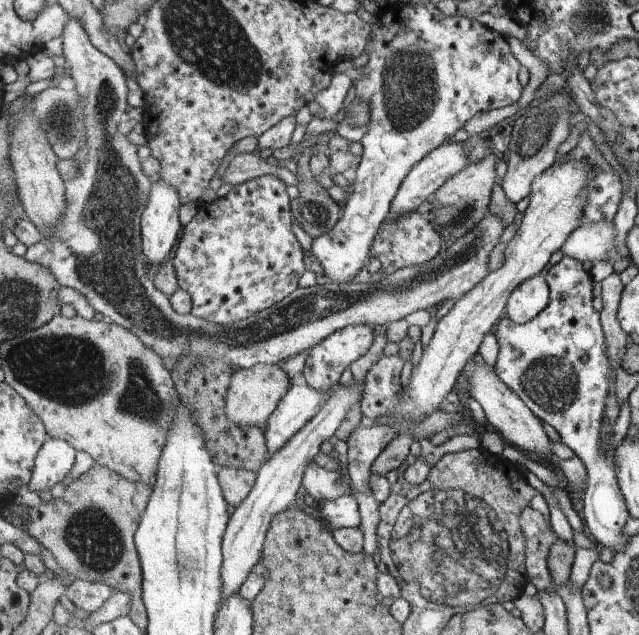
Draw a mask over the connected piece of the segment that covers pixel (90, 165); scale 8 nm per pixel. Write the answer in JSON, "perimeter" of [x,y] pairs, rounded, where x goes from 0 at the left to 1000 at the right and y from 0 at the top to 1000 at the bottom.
{"perimeter":[[[119,30],[108,31],[97,61],[99,90],[110,102],[110,121],[117,126],[117,137],[128,151],[124,173],[128,173],[133,181],[136,227],[113,250],[119,252],[124,260],[124,276],[102,287],[108,317],[106,329],[99,351],[88,365],[83,365],[83,373],[78,376],[78,383],[83,383],[83,387],[78,387],[78,397],[85,400],[78,424],[99,450],[127,458],[152,491],[163,496],[166,502],[214,524],[230,545],[239,546],[241,553],[249,554],[254,562],[260,565],[272,562],[277,569],[291,561],[299,561],[300,565],[344,565],[372,583],[393,580],[404,573],[432,575],[479,550],[488,550],[535,517],[560,510],[606,513],[631,504],[632,499],[638,499],[642,493],[656,487],[687,483],[685,479],[698,477],[698,471],[707,469],[717,474],[756,439],[761,439],[768,428],[767,403],[772,392],[781,381],[786,381],[792,357],[782,342],[764,335],[742,362],[715,376],[707,387],[689,395],[679,408],[664,417],[643,417],[629,427],[603,431],[604,439],[598,439],[598,444],[582,444],[574,449],[551,444],[515,450],[495,449],[485,455],[469,452],[429,483],[360,512],[336,510],[302,493],[277,491],[271,485],[266,468],[252,460],[243,450],[241,441],[230,433],[233,416],[224,394],[221,345],[233,318],[241,280],[225,272],[224,252],[219,250],[216,230],[207,228],[200,216],[191,214],[185,206],[194,187],[194,178],[203,170],[197,162],[200,134],[197,134],[196,112],[183,96],[158,83],[141,68],[141,57],[135,54],[131,43]]]}

